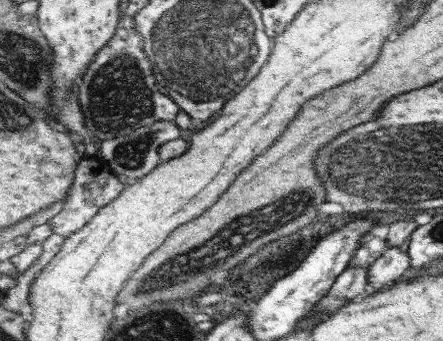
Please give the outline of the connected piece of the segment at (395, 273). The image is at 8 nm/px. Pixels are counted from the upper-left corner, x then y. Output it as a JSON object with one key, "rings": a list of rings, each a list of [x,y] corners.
{"rings":[[[405,245],[386,248],[381,256],[375,258],[367,267],[367,289],[381,289],[385,282],[399,280],[405,274],[409,277],[409,266],[410,258],[407,256]]]}

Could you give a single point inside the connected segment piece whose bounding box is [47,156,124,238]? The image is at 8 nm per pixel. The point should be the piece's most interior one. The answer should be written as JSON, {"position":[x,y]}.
{"position":[96,185]}

